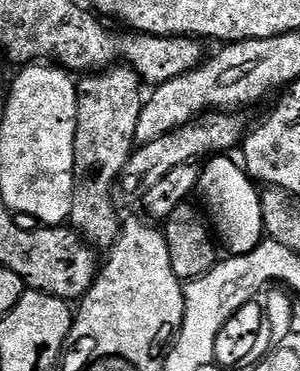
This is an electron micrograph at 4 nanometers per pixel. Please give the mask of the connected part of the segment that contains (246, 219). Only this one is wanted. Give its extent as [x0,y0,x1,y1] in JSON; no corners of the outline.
[197,155,265,255]

